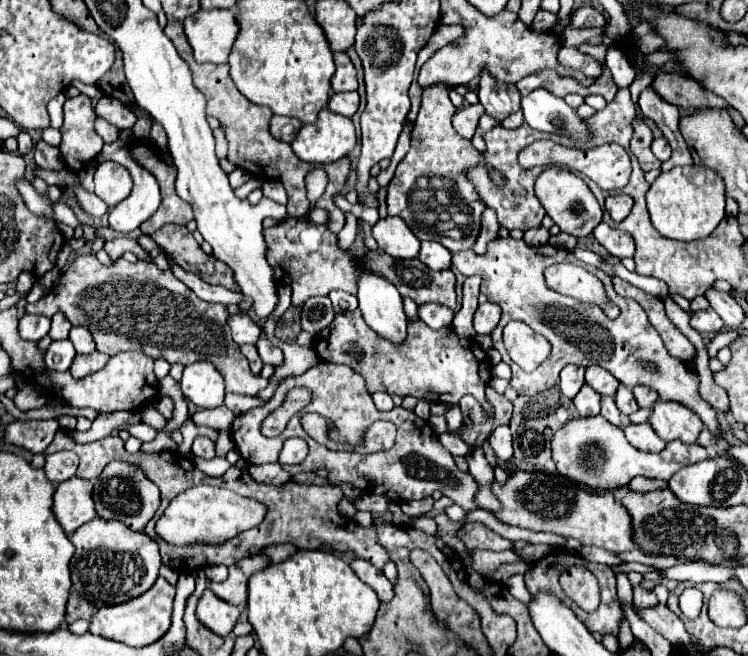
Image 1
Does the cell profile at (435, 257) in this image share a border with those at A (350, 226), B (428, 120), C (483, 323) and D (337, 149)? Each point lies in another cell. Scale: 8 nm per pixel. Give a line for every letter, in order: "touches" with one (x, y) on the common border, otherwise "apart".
A: apart
B: touches (438, 243)
C: apart
D: apart

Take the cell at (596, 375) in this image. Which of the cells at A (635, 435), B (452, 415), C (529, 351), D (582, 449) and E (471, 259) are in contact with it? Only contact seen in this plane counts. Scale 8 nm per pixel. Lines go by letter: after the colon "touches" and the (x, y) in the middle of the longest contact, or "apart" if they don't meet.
A: apart
B: apart
C: apart
D: apart
E: touches (607, 370)

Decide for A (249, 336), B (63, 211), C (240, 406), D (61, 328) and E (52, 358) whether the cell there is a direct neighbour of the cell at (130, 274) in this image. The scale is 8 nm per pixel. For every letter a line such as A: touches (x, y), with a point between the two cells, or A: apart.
A: touches (230, 331)
B: apart
C: touches (241, 393)
D: touches (66, 319)
E: touches (73, 345)

